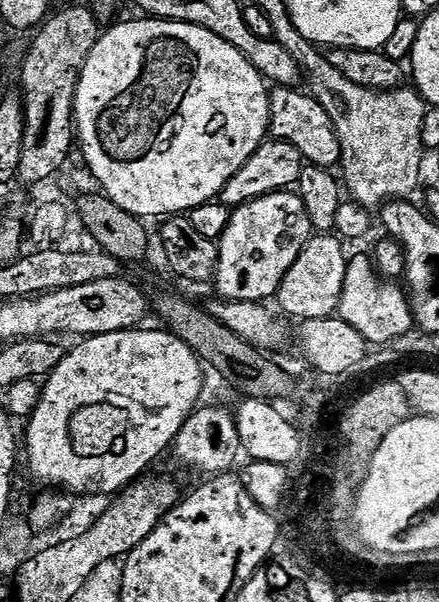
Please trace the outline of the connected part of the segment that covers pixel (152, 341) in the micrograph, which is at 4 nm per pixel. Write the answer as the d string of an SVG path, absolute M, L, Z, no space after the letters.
M137 327L97 337L85 337L76 343L72 350L69 348L65 352L64 358L60 360L56 370L43 382L38 407L26 421L26 425L28 425L28 469L32 472L34 480L41 481L44 485L61 485L59 487L61 490L72 495L89 493L92 497L109 496L108 498L111 498L127 489L141 475L147 474L148 465L154 464L163 455L164 448L167 445L169 448L175 442L178 431L186 423L188 416L201 404L200 392L204 389L205 370L202 368L200 358L196 356L194 350L186 347L186 343L182 343L182 339L178 339L173 333L160 327L148 328Z

